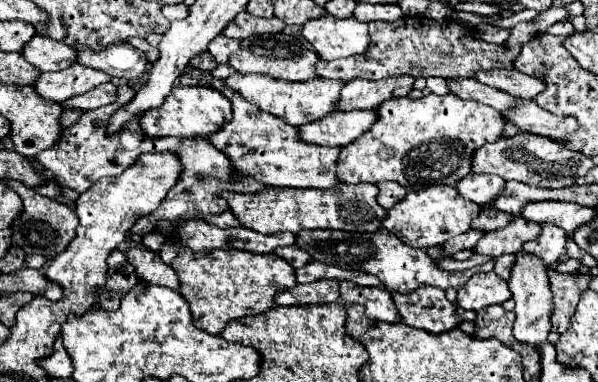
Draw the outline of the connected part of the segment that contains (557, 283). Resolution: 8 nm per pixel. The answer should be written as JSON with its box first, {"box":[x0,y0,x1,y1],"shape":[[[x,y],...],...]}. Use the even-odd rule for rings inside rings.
{"box":[548,269,582,343],"shape":[[[554,269],[548,271],[548,278],[552,283],[552,293],[554,299],[554,315],[551,317],[551,331],[548,335],[550,343],[556,343],[558,337],[570,329],[570,319],[576,313],[576,305],[582,293],[582,279],[574,277],[564,277],[560,273],[556,273]],[[570,279],[570,283],[566,283]],[[574,281],[574,283],[572,283]]]}

